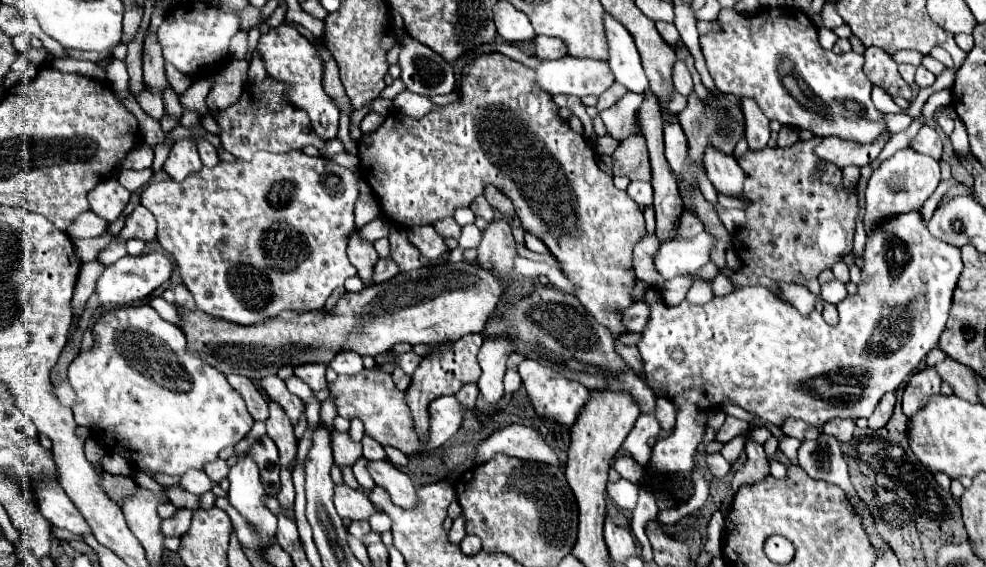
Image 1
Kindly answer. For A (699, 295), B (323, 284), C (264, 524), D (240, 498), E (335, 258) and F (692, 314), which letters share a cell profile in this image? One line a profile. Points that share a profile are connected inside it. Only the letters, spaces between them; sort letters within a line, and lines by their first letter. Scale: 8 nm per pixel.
A
B E
C D
F

